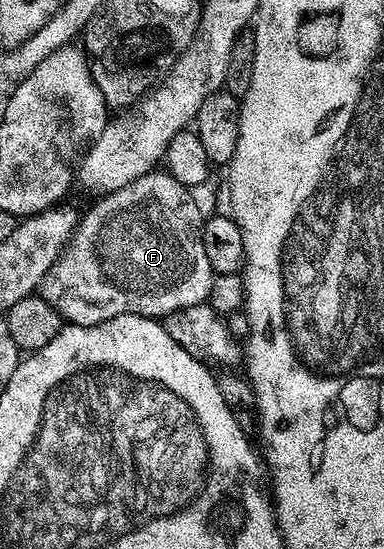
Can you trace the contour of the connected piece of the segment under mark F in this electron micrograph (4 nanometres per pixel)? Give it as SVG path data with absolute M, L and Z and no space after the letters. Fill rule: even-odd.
M154 169L148 175L143 175L130 184L124 185L118 191L110 191L102 194L97 204L90 209L86 215L80 218L77 230L64 254L50 271L45 275L45 280L41 283L39 294L58 311L62 320L78 327L93 327L97 323L102 323L108 319L114 319L120 315L144 315L146 317L164 317L175 313L181 309L187 309L191 305L199 305L208 300L211 287L214 281L214 273L211 269L211 261L207 261L207 249L203 249L203 233L201 225L203 214L201 207L192 199L190 192L179 181L172 179L164 170Z

